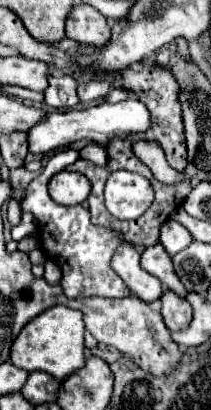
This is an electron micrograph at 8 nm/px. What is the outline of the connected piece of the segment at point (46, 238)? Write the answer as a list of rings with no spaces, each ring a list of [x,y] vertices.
[[[63,149],[55,153],[45,169],[27,185],[25,199],[21,201],[21,209],[31,213],[37,219],[39,225],[39,243],[43,253],[49,259],[55,259],[61,265],[63,271],[63,291],[69,297],[81,297],[81,295],[99,295],[99,297],[127,297],[129,289],[123,285],[123,279],[115,275],[109,267],[109,261],[113,257],[113,251],[119,247],[121,239],[115,237],[109,229],[97,227],[89,221],[89,211],[81,205],[65,207],[55,203],[47,193],[47,179],[49,175],[57,173],[59,169],[65,169],[73,161],[79,159],[79,151],[75,149]]]

